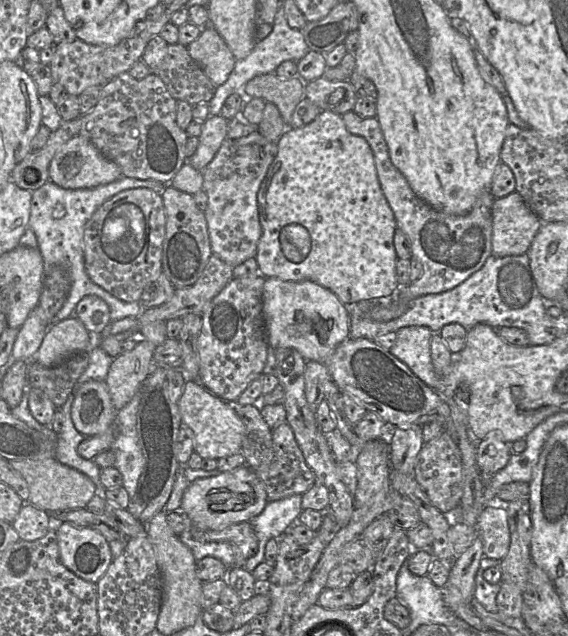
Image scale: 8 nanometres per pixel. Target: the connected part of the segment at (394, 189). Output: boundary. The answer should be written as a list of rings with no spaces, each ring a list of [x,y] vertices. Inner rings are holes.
[[[352,110],[343,114],[342,118],[350,133],[364,137],[370,145],[374,155],[376,172],[381,190],[393,211],[397,228],[401,229],[410,241],[411,258],[417,259],[423,267],[420,278],[417,281],[400,288],[395,296],[403,300],[414,300],[426,294],[442,293],[458,286],[473,273],[478,271],[484,265],[488,257],[492,255],[491,209],[495,198],[490,190],[484,191],[478,197],[470,212],[465,215],[449,215],[436,210],[413,192],[403,174],[391,162],[389,150],[376,117],[363,118]]]

